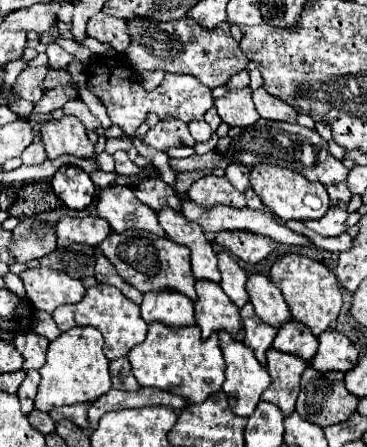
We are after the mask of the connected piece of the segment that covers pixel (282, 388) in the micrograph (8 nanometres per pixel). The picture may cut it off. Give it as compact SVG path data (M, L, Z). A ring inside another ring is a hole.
M271 349L267 353L267 371L271 375L271 387L263 391L261 401L269 401L277 405L283 415L291 415L295 411L299 379L305 367L307 363L303 359Z

